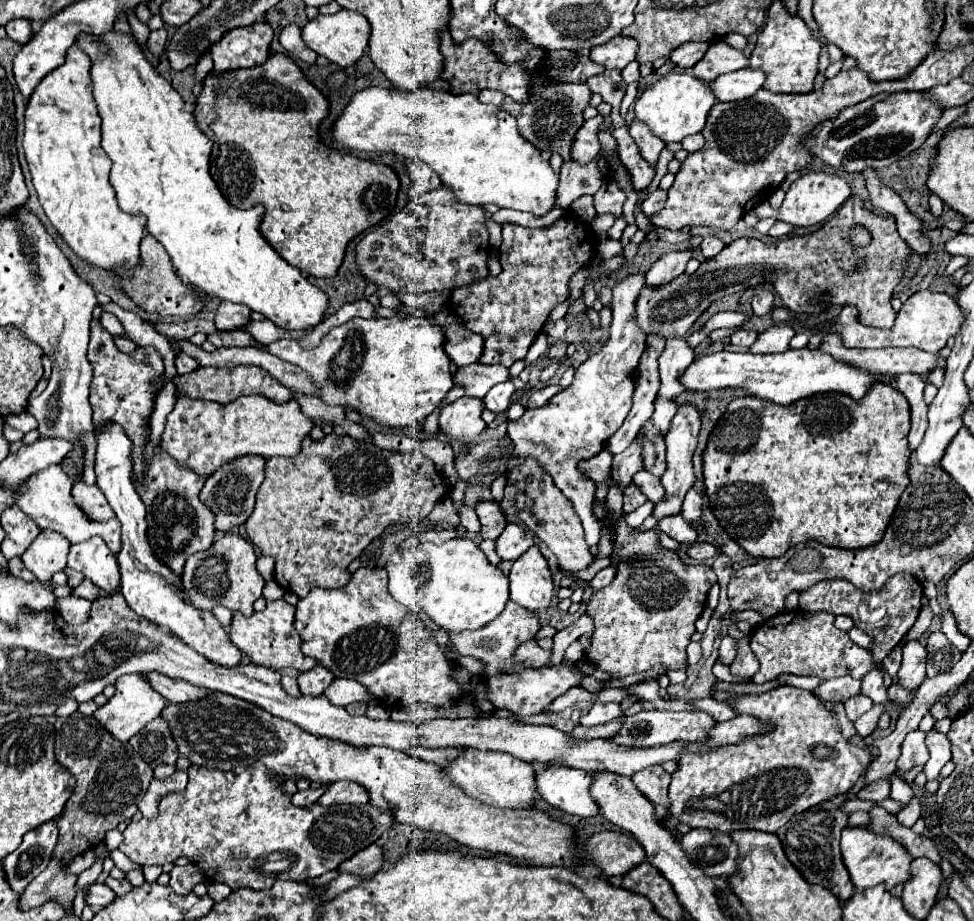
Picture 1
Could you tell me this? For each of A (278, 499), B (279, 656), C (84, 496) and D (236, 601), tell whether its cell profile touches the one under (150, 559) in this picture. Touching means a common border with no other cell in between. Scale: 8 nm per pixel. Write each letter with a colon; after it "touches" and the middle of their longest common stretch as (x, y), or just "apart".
A: apart
B: touches (234, 644)
C: touches (106, 499)
D: touches (190, 600)

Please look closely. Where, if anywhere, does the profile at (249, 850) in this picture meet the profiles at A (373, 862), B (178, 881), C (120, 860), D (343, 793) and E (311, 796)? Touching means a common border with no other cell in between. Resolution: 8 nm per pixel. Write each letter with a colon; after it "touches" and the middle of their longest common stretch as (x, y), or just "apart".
A: touches (354, 854)
B: touches (200, 870)
C: touches (128, 858)
D: touches (342, 803)
E: touches (299, 805)

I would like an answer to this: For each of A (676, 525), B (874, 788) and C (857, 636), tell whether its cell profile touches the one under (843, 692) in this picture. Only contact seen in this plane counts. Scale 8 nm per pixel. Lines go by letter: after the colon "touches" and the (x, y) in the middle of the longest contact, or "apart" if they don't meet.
A: apart
B: apart
C: apart

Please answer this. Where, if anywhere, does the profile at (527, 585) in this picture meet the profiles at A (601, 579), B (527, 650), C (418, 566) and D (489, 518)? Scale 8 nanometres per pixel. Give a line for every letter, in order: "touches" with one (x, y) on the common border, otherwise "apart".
A: apart
B: apart
C: touches (509, 586)
D: apart

